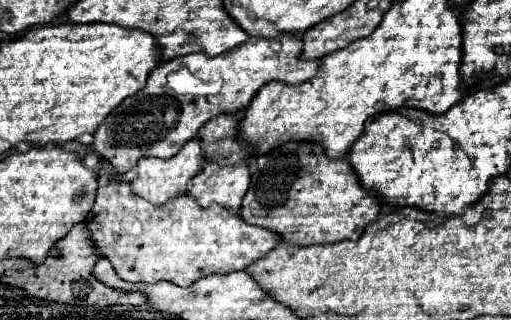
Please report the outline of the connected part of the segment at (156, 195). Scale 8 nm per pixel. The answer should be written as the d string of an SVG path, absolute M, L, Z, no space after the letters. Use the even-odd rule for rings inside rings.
M199 140L187 142L179 150L179 154L175 154L169 160L161 160L161 158L141 158L137 162L137 176L131 182L131 190L133 190L133 194L145 198L153 206L163 206L171 198L177 198L177 196L181 196L181 194L185 194L189 190L191 178L201 170L203 164L205 164L205 160L203 160L203 154L201 154Z

